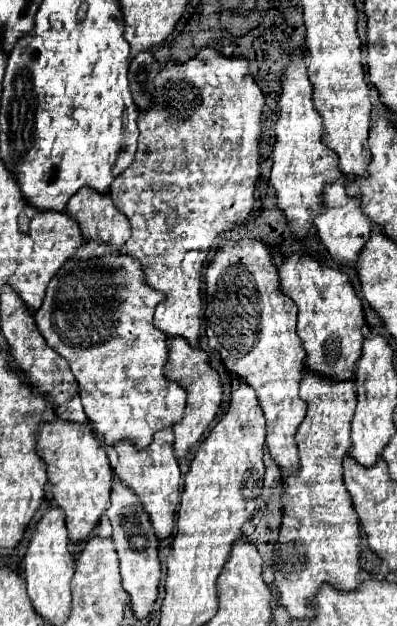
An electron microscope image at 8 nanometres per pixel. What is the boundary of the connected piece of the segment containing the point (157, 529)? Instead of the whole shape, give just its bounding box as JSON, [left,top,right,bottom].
[114,429,180,539]

